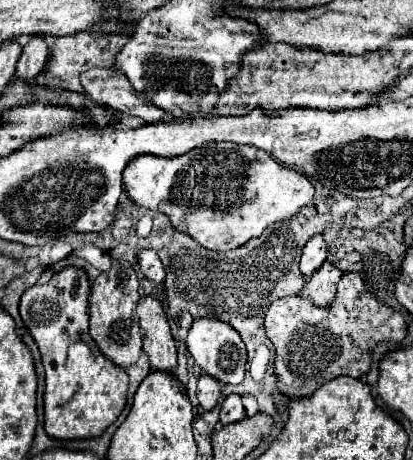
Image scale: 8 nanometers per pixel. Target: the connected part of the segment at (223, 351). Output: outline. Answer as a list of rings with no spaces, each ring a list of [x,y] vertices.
[[[199,317],[193,321],[189,333],[187,333],[187,351],[191,353],[191,357],[195,359],[195,363],[209,373],[211,377],[215,377],[221,383],[231,383],[237,385],[243,381],[245,375],[245,363],[247,363],[247,349],[243,339],[239,337],[239,333],[229,327],[227,323],[219,321],[219,319],[209,319],[209,317]]]

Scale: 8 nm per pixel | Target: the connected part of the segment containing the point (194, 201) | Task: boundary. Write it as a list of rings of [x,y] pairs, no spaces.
[[[207,143],[201,149],[193,149],[179,157],[135,157],[123,171],[123,187],[137,205],[169,215],[177,231],[191,235],[203,247],[213,251],[237,249],[249,239],[259,237],[271,223],[285,221],[299,213],[301,207],[313,201],[315,193],[313,185],[303,173],[277,163],[265,151],[259,151],[251,145],[233,143]]]

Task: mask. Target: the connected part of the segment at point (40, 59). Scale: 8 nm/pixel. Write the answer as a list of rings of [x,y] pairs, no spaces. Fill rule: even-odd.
[[[31,37],[23,47],[23,53],[17,63],[17,71],[13,79],[25,79],[25,83],[35,83],[37,75],[43,71],[47,61],[47,43],[45,37]]]

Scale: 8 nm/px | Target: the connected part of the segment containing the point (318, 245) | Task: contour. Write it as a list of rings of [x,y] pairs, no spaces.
[[[315,235],[307,241],[307,245],[303,247],[303,255],[301,255],[301,273],[305,277],[311,277],[313,271],[317,271],[317,267],[321,267],[321,263],[327,257],[327,247],[323,241],[323,235]]]

